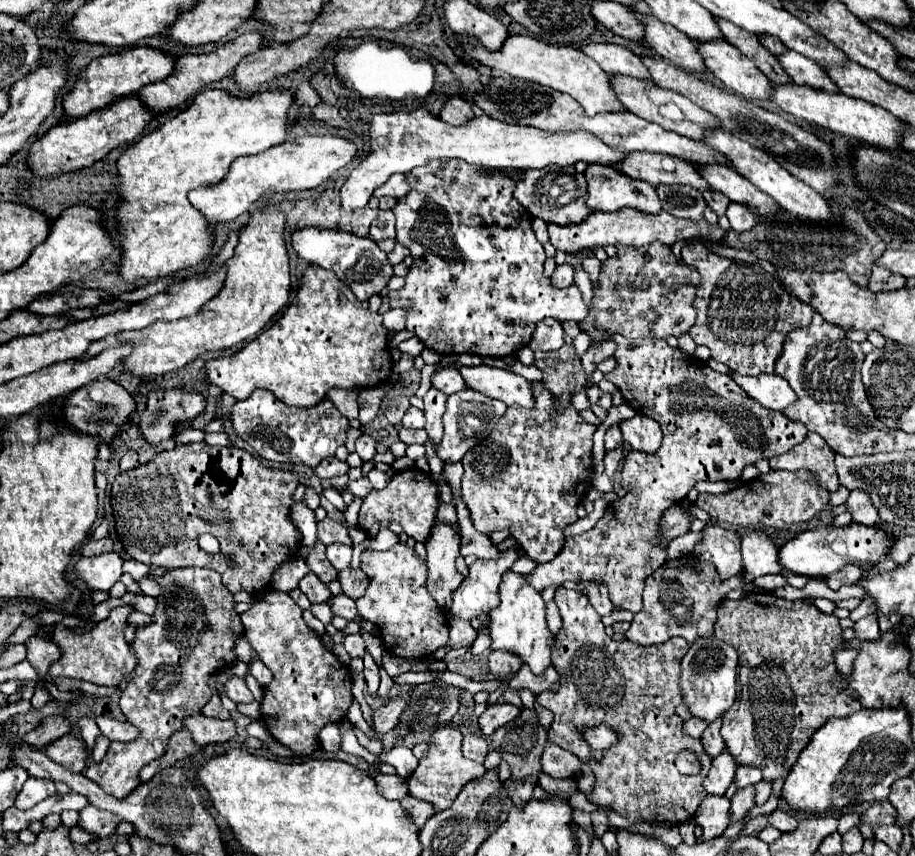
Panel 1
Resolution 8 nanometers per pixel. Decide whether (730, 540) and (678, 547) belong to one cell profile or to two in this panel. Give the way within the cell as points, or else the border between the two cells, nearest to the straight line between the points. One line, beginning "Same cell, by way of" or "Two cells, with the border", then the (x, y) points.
Two cells, with the border (692, 553), (695, 549), (695, 546), (697, 545), (697, 542), (703, 541), (702, 532)

